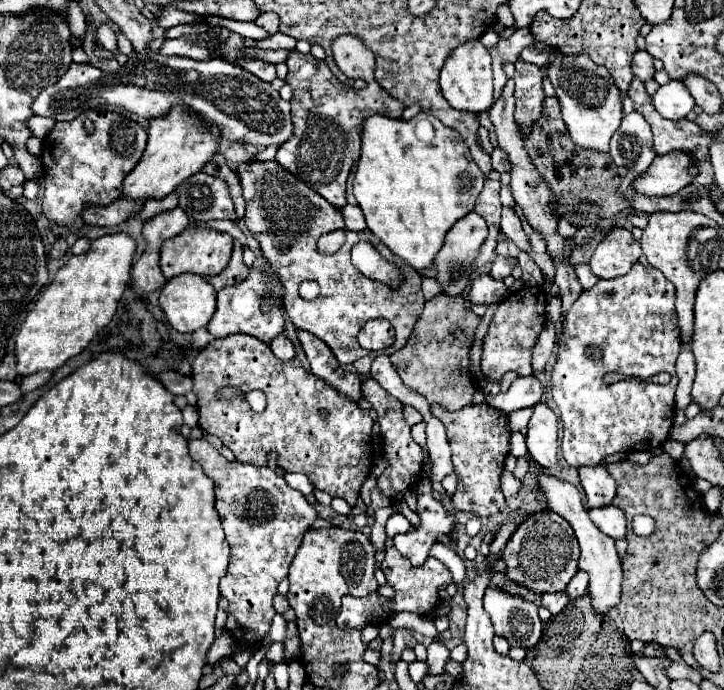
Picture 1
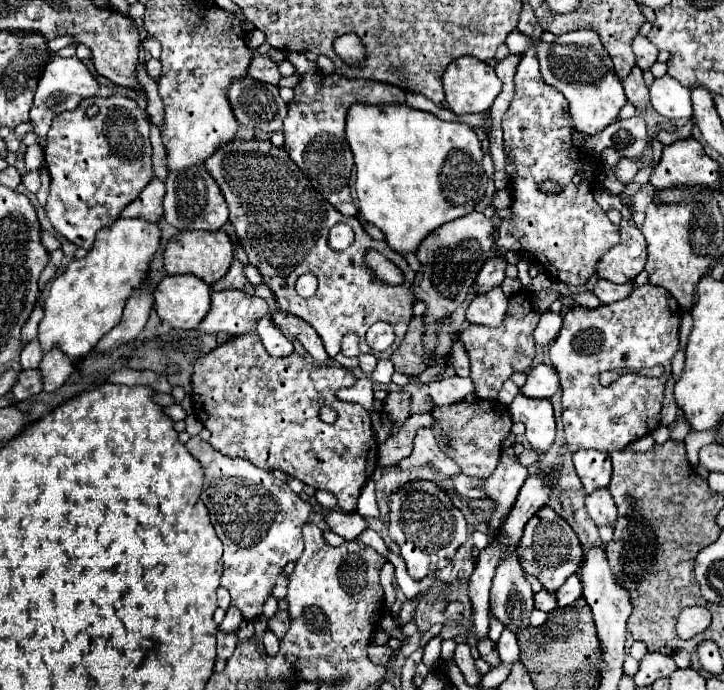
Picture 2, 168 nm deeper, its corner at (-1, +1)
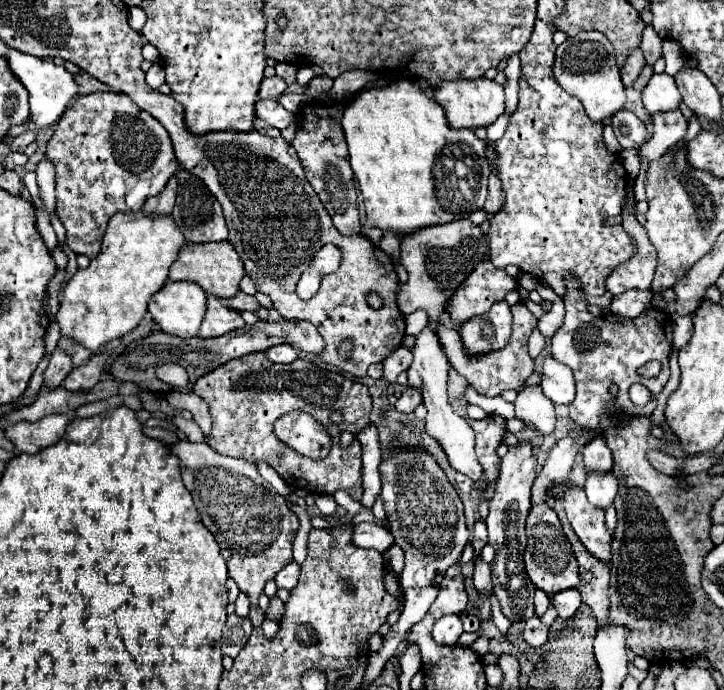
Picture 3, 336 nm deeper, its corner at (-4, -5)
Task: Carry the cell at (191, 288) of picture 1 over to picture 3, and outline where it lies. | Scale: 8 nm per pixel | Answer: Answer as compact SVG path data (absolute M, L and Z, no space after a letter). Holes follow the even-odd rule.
M167 282L151 300L149 312L163 332L181 338L197 336L205 316L205 292L195 282Z

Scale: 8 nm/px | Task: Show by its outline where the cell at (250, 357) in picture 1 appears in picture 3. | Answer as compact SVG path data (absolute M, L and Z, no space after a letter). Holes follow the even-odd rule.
M253 352L229 360L227 364L201 376L195 382L193 392L209 406L213 430L207 444L211 444L219 454L249 462L263 460L285 480L291 490L307 490L311 494L335 494L337 490L345 490L353 500L361 500L361 444L353 442L347 450L341 450L339 436L343 430L359 434L371 424L369 414L373 398L365 384L353 382L345 376L341 378L339 372L319 368L301 358L291 364L273 364L265 352ZM293 410L311 414L327 428L331 436L331 452L327 458L311 460L309 456L303 456L277 440L273 434L273 422ZM333 410L343 414L343 424L339 428L329 422L329 414Z

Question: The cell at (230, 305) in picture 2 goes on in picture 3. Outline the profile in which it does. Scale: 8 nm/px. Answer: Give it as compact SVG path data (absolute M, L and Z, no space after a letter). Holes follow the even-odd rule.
M209 296L207 298L207 314L205 320L201 324L199 336L203 338L215 338L215 336L223 336L231 330L239 330L245 326L245 320L241 318L239 310L231 310L223 304L223 300Z

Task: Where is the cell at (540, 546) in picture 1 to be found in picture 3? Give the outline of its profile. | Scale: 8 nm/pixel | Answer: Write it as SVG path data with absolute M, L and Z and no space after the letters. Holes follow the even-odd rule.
M533 506L527 518L527 548L525 548L525 570L531 578L531 582L547 592L549 596L561 592L561 590L569 590L575 588L579 584L579 566L575 564L575 554L573 548L567 540L567 536L563 534L561 522L557 518L557 514L547 506Z

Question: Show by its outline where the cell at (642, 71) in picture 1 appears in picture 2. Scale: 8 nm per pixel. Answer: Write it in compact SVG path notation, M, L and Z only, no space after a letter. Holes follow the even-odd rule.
M638 34L638 38L634 40L632 48L634 48L634 54L636 54L636 64L638 64L642 70L652 68L652 64L654 64L656 58L658 58L656 46L654 46L646 36Z

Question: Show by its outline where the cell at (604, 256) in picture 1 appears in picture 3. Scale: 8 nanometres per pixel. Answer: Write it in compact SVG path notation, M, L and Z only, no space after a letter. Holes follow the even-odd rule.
M629 188L627 194L625 194L625 202L623 202L623 212L621 212L623 222L621 222L621 226L633 238L635 254L631 256L631 260L619 264L619 268L613 268L613 272L607 276L605 284L607 284L607 290L613 296L623 294L631 288L649 290L651 280L653 280L653 272L655 272L655 266L657 266L655 248L653 248L645 228L637 222L637 208L635 206L637 206L635 194Z

